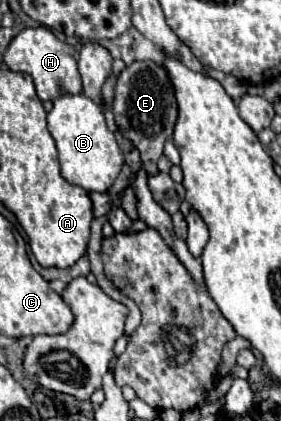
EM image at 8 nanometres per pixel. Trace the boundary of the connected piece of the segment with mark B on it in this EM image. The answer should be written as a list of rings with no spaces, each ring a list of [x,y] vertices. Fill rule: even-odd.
[[[64,94],[54,100],[54,108],[48,112],[48,130],[60,152],[62,176],[86,192],[108,192],[120,174],[124,154],[108,130],[100,106],[84,94]]]

